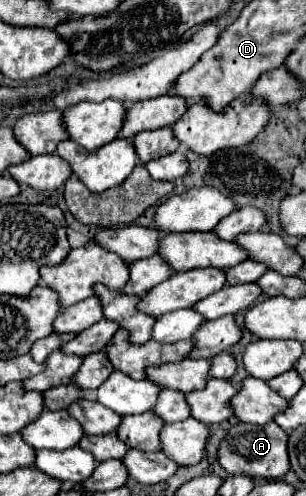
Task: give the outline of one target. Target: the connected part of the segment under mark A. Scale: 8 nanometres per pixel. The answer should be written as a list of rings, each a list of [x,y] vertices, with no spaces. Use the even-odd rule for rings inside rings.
[[[274,421],[266,425],[238,423],[228,431],[224,441],[220,443],[220,449],[218,449],[220,465],[230,475],[248,475],[248,477],[258,477],[258,479],[282,479],[290,471],[286,441],[288,441],[288,431],[280,429],[278,423]]]

